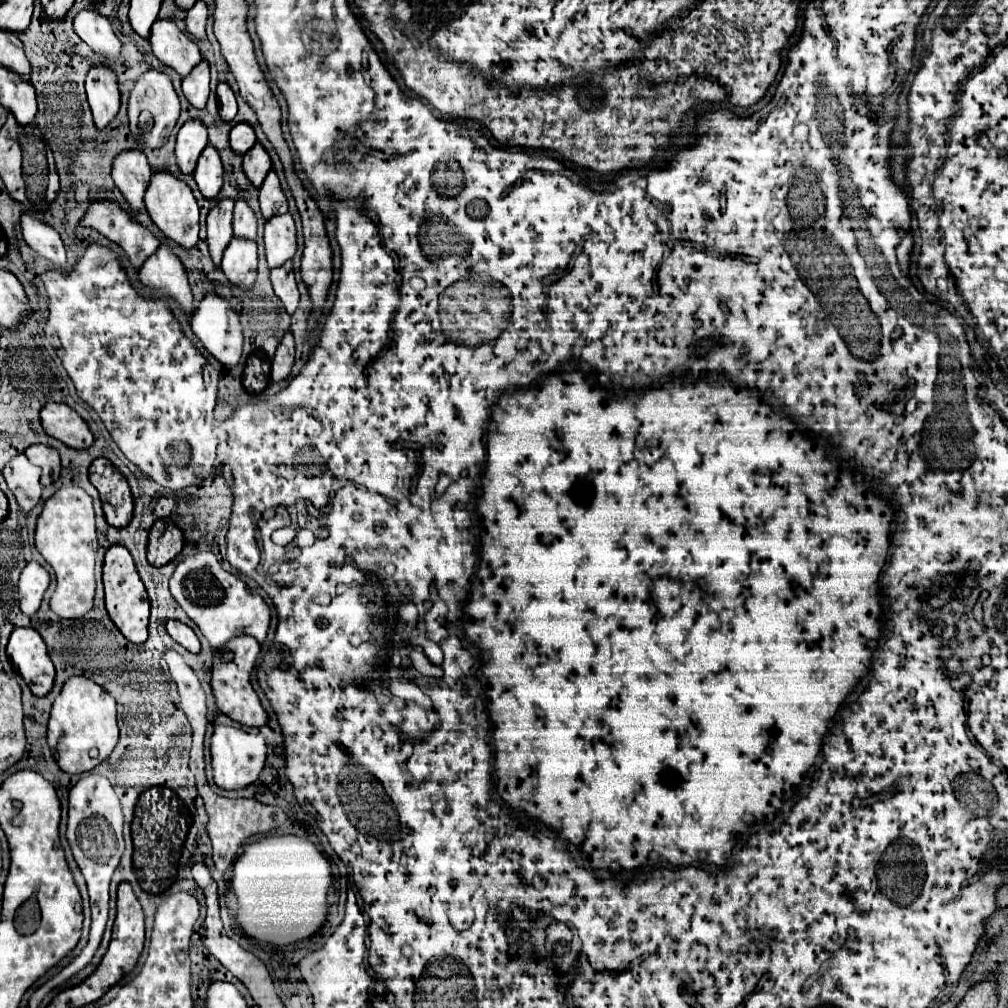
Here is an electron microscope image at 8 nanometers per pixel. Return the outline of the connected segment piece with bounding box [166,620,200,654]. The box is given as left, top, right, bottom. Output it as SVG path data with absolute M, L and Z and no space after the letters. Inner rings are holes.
M168 620L168 622L166 622L166 630L168 630L168 634L170 634L178 644L182 644L188 652L194 652L194 654L200 652L200 640L198 640L198 636L194 634L194 630L192 630L188 624L178 622L178 620Z

